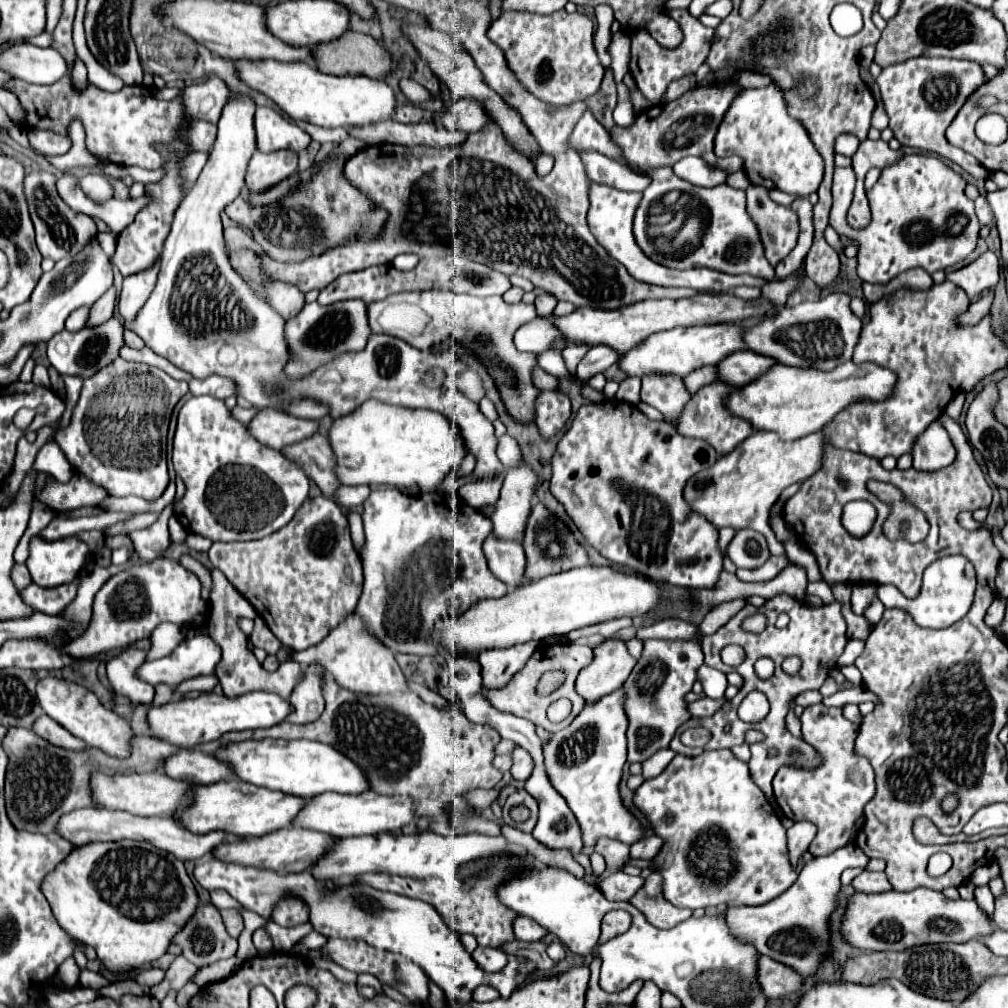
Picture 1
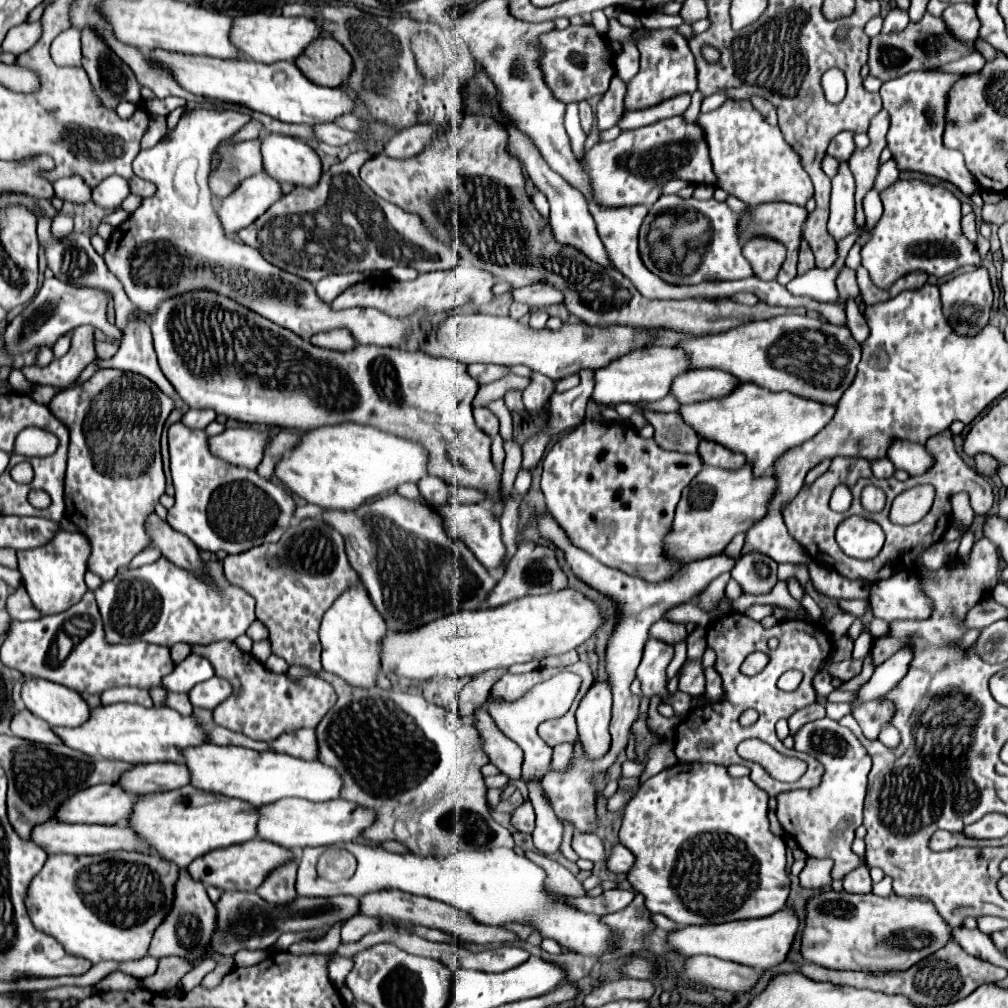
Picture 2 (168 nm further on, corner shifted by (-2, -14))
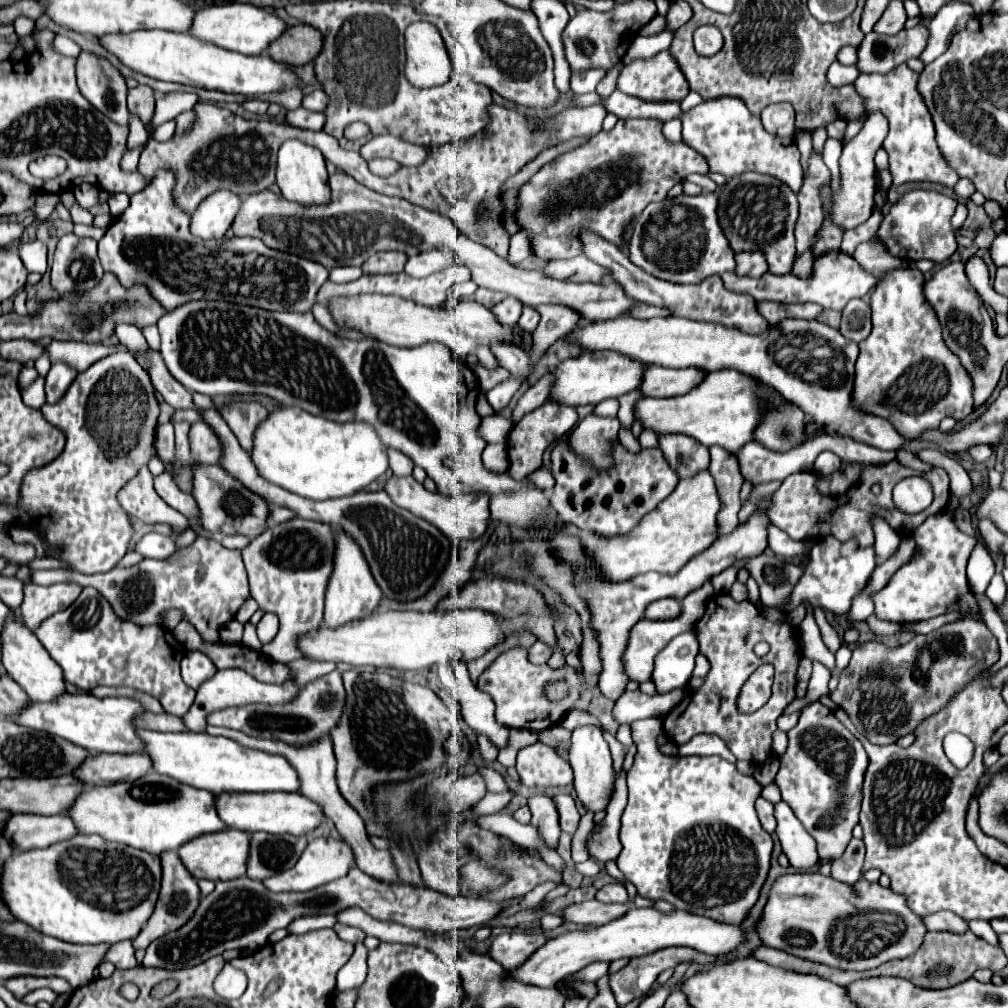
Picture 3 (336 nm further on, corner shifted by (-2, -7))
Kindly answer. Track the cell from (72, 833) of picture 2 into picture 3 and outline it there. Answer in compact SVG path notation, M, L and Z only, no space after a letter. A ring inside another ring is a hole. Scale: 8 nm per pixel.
M16 813L8 821L8 837L12 837L12 845L16 845L16 851L46 849L76 835L78 827L72 819L68 819L68 815L44 817L32 813Z

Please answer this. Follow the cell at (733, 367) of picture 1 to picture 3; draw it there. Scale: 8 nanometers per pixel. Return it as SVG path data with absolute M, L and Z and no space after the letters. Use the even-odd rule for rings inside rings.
M650 365L644 371L644 385L640 387L640 391L646 397L676 397L700 385L704 377L706 377L706 371L696 367L668 369L668 367Z

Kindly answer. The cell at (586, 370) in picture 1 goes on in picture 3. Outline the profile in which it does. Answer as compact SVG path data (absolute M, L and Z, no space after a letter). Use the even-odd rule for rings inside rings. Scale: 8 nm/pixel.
M546 401L540 409L524 415L516 425L514 429L510 431L510 437L508 437L508 459L510 459L510 475L514 479L524 479L528 473L540 469L542 465L542 455L544 455L544 449L554 443L556 439L560 439L564 433L568 433L574 425L578 423L578 413L576 413L576 407L570 407L570 405L558 405L556 401Z

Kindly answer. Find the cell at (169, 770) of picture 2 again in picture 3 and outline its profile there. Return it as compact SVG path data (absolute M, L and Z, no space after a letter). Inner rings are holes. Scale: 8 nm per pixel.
M146 753L132 755L92 755L76 771L86 785L114 785L136 781L152 769L152 759Z

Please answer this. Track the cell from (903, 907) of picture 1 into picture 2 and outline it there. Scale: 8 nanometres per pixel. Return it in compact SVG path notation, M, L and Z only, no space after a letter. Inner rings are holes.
M822 890L808 898L804 922L800 944L804 962L834 970L908 970L952 940L950 928L938 916L934 904L926 898L904 898L894 892L882 898L872 892L848 894Z

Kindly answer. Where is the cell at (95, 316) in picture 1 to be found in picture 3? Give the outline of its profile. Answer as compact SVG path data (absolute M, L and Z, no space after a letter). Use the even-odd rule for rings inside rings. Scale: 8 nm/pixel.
M64 361L52 363L52 367L46 375L46 401L58 401L66 393L68 385L74 381L76 375L78 373Z

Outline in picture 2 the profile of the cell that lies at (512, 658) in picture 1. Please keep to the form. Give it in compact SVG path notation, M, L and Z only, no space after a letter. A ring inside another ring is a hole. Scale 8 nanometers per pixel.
M560 672L554 678L534 686L528 694L524 694L520 700L516 702L496 702L496 704L488 704L488 712L494 718L496 726L510 738L514 740L522 752L524 752L524 764L522 764L522 782L530 782L530 780L542 780L548 772L550 772L550 762L552 762L552 748L548 744L544 744L544 740L540 740L536 726L544 720L550 718L560 718L564 716L572 702L574 702L574 694L580 688L580 678L576 674L570 672Z

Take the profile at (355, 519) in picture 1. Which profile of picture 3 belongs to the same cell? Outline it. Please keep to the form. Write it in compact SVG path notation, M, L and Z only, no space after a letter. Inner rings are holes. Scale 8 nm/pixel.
M282 407L270 413L268 421L256 429L252 461L270 483L316 501L350 497L376 481L390 467L386 445L372 425L358 421L336 423L296 407Z

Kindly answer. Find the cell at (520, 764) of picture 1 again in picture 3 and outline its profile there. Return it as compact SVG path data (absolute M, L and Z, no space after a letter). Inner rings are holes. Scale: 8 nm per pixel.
M464 677L454 689L454 699L460 703L466 725L476 735L486 735L498 749L504 749L508 745L510 729L496 721L494 701L488 693L480 691L468 677Z

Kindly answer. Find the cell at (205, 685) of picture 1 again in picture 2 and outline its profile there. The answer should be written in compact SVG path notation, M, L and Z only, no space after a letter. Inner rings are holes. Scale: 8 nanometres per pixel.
M218 676L196 684L190 690L190 702L196 708L206 708L206 710L214 710L218 704L222 704L230 694L232 694L232 684L228 684L228 680L222 680Z

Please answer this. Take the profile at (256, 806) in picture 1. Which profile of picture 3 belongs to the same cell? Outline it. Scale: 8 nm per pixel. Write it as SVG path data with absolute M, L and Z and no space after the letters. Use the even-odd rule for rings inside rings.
M156 771L120 785L90 787L88 793L80 795L76 807L70 809L70 817L82 835L96 833L108 841L120 841L152 855L178 851L196 837L228 829L216 813L216 795L212 791L194 789Z

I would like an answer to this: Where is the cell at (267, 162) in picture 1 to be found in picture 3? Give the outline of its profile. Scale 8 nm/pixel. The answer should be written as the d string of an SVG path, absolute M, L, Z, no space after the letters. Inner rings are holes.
M226 189L206 197L192 215L192 233L204 239L220 239L232 227L234 217L238 215L242 199Z

